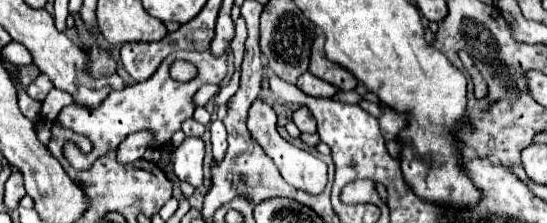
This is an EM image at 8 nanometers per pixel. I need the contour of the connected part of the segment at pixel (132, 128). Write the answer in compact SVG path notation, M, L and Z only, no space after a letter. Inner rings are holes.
M206 50L206 52L174 52L174 56L168 56L150 80L134 84L134 86L126 86L120 92L112 92L98 108L88 108L88 106L76 104L76 102L70 106L64 106L60 110L56 122L62 128L68 128L76 134L86 136L94 144L94 148L92 148L94 158L100 158L100 156L112 152L128 134L142 132L142 130L148 130L152 134L154 148L162 148L172 140L174 132L180 130L182 122L192 118L192 114L196 110L194 94L198 92L198 88L204 84L220 84L224 76L226 76L226 56L210 56L210 50ZM174 60L192 62L196 66L198 74L188 82L174 80L170 76L170 64Z

